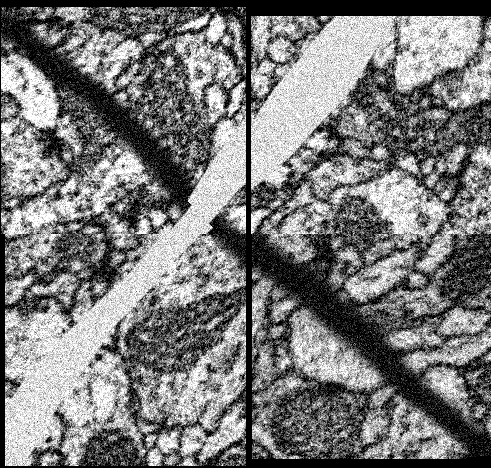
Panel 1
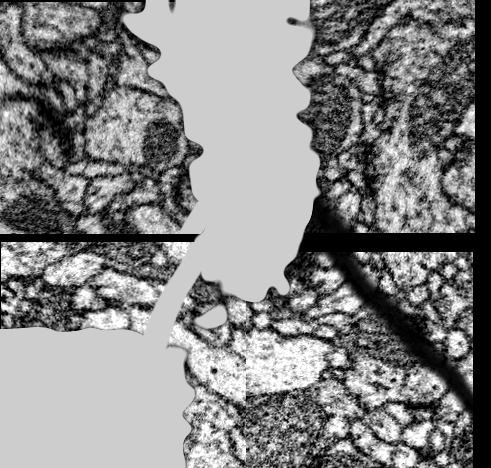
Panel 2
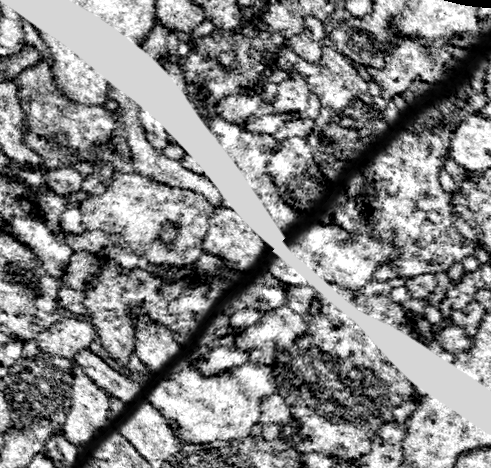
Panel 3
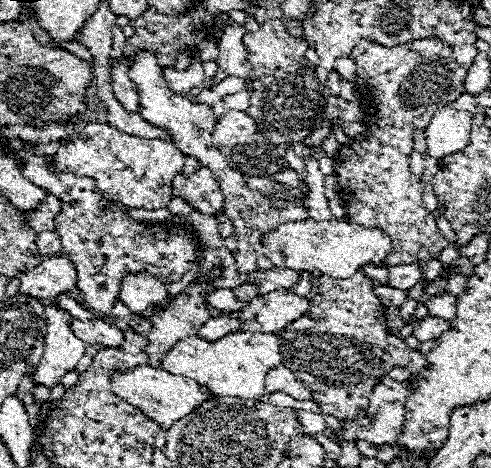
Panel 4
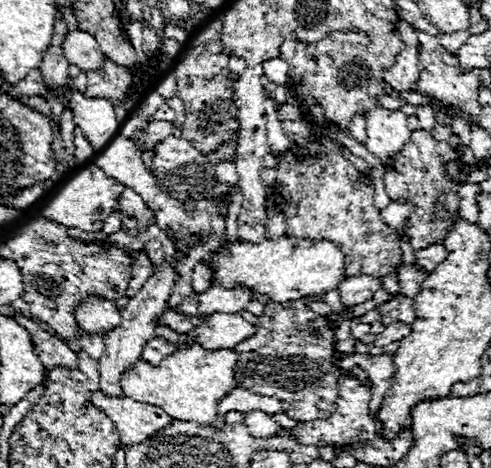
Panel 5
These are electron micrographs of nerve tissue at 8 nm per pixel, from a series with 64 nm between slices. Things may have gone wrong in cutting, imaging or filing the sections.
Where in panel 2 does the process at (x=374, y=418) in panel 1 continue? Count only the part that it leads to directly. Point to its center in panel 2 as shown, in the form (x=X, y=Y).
(x=241, y=447)

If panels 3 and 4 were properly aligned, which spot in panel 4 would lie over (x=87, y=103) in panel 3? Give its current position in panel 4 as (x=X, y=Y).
(x=61, y=52)

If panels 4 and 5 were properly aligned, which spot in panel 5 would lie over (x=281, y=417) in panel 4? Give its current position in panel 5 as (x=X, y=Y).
(x=238, y=433)

